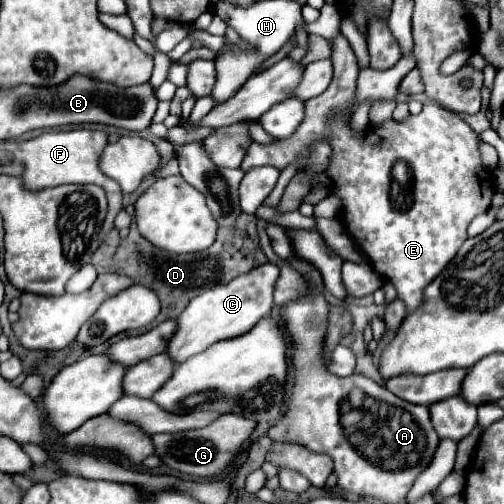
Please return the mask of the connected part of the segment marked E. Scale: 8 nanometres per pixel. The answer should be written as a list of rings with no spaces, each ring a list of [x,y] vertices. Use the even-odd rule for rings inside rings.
[[[341,34],[335,36],[331,42],[333,42],[335,74],[329,88],[317,98],[305,102],[305,118],[293,136],[271,144],[251,142],[243,158],[241,170],[247,172],[253,166],[273,166],[277,170],[295,166],[297,172],[301,172],[309,164],[311,146],[315,144],[315,140],[325,138],[331,144],[333,154],[329,158],[329,166],[321,174],[311,178],[311,188],[323,186],[329,190],[329,196],[337,196],[341,200],[343,204],[341,220],[347,232],[355,238],[359,250],[367,254],[367,260],[373,266],[373,270],[395,286],[397,298],[405,304],[407,314],[411,314],[423,304],[425,286],[429,286],[439,276],[441,268],[445,268],[461,248],[463,240],[467,238],[469,222],[491,206],[495,194],[495,178],[493,172],[489,172],[481,162],[479,136],[469,128],[467,122],[461,120],[461,116],[437,104],[425,104],[417,116],[407,116],[405,120],[399,122],[391,118],[385,120],[383,124],[369,124],[365,132],[355,132],[351,128],[351,108],[357,102],[355,100],[355,80],[359,72],[357,58],[349,42]],[[397,160],[405,160],[411,166],[411,180],[407,188],[401,188],[401,184],[391,174]]]

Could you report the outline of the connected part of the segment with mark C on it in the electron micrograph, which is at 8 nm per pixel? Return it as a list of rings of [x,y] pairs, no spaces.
[[[267,262],[263,266],[253,268],[247,274],[241,274],[233,278],[229,284],[217,284],[209,290],[205,290],[201,296],[193,298],[189,306],[179,316],[179,330],[169,340],[167,354],[175,362],[185,362],[187,358],[207,350],[217,340],[235,338],[249,328],[253,328],[263,316],[271,314],[273,308],[273,288],[279,278],[279,266],[273,262]]]

